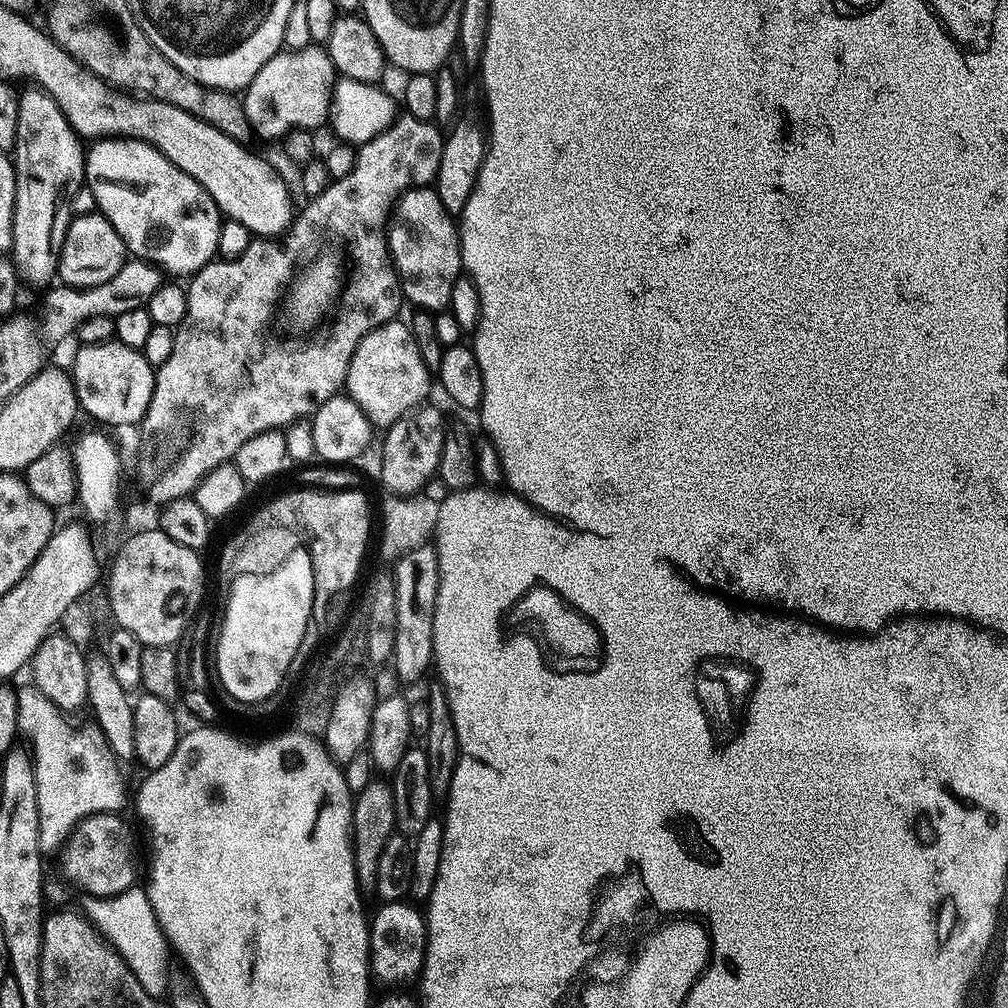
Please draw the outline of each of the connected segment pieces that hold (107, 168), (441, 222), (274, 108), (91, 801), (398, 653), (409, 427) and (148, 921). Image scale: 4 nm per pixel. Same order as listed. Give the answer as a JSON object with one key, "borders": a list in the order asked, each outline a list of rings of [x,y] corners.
{"borders":[[[[100,138],[93,144],[96,145],[87,149],[84,158],[86,187],[93,191],[99,215],[106,217],[114,230],[118,230],[125,249],[133,257],[155,264],[165,273],[173,272],[183,278],[191,277],[198,269],[212,263],[217,255],[222,213],[207,190],[146,142],[127,138]]],[[[430,186],[412,188],[398,202],[400,222],[391,225],[388,232],[393,263],[403,279],[420,288],[449,288],[461,279],[461,242],[459,225],[449,213],[436,190]]],[[[305,46],[277,52],[242,92],[244,109],[255,133],[284,138],[293,129],[316,130],[319,124],[327,125],[337,79],[337,70],[323,47]]],[[[52,710],[36,732],[34,763],[40,819],[40,847],[57,849],[67,841],[72,828],[83,816],[95,812],[116,812],[124,804],[118,757],[95,723],[71,728],[63,711]]],[[[425,546],[410,550],[405,556],[395,561],[394,575],[396,580],[396,637],[394,638],[393,652],[390,664],[396,667],[396,676],[404,684],[416,684],[433,667],[432,639],[434,638],[434,606],[438,594],[440,571],[435,547]]],[[[421,407],[412,413],[409,413],[398,423],[394,423],[389,427],[382,438],[381,445],[383,448],[382,472],[379,481],[383,483],[391,495],[410,496],[421,493],[428,480],[437,473],[440,465],[441,452],[443,450],[444,436],[446,431],[446,423],[444,424],[442,416],[438,409]]],[[[138,886],[128,888],[115,896],[115,903],[101,904],[104,924],[107,929],[105,941],[115,948],[128,963],[129,970],[138,978],[144,989],[151,996],[164,997],[168,988],[168,956],[170,948],[160,925],[149,904],[147,891]]]]}

